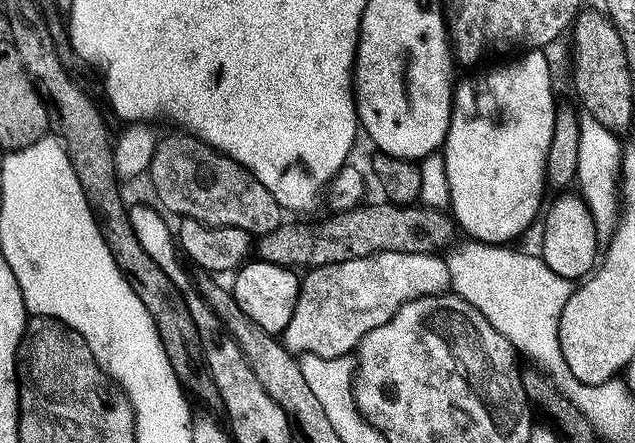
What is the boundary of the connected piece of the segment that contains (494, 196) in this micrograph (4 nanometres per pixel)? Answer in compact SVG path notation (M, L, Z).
M525 51L516 59L509 59L506 65L493 69L490 73L481 73L478 77L469 77L465 82L456 86L453 94L453 114L449 120L449 130L445 136L443 156L445 159L445 174L449 184L449 203L451 216L458 226L466 229L468 236L475 241L484 241L486 245L505 245L513 243L520 233L525 233L533 225L533 220L538 220L542 212L541 200L547 194L545 179L545 164L547 163L548 148L551 145L552 132L555 128L555 115L559 106L558 99L553 98L553 73L549 70L549 61L546 54L541 51Z

